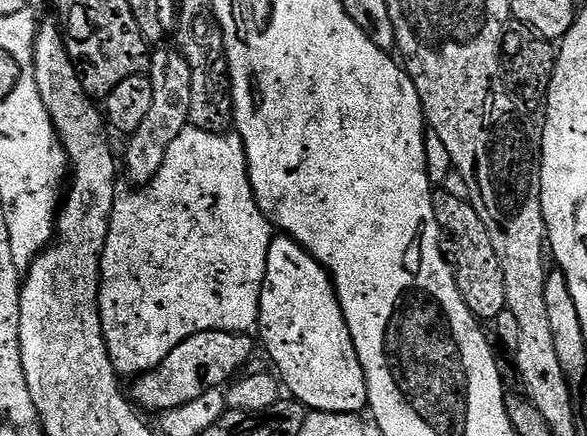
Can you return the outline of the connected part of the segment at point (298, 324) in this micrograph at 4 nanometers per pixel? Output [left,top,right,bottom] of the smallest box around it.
[256,236,368,414]

